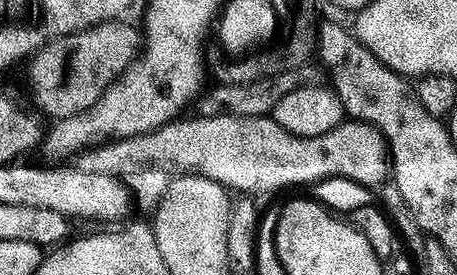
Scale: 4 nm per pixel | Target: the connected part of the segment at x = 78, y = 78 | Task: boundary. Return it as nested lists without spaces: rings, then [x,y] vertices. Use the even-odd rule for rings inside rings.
[[[119,19],[107,20],[105,24],[95,24],[93,28],[82,28],[78,32],[57,35],[57,40],[49,39],[31,57],[28,68],[28,88],[32,91],[32,100],[45,112],[56,120],[64,120],[84,112],[119,78],[128,65],[136,59],[142,48],[142,36],[128,24],[120,24]]]

